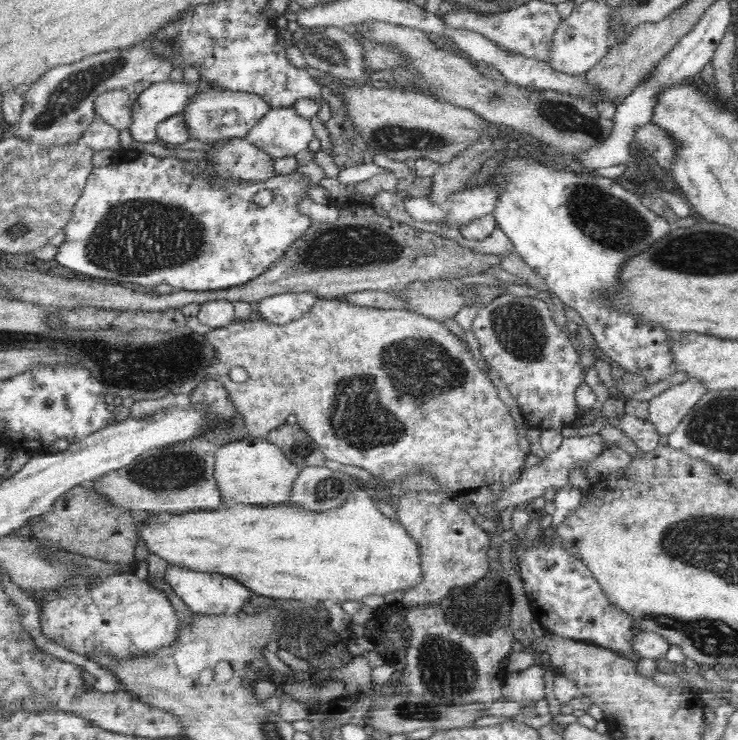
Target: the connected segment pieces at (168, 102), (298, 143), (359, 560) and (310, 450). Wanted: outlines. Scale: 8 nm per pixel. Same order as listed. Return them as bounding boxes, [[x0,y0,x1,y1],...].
[[130,76,222,141],[246,107,315,159],[137,482,421,602],[266,422,327,470]]

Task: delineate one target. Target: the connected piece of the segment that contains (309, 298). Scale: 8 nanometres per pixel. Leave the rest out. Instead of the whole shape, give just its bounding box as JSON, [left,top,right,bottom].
[258,291,322,323]

